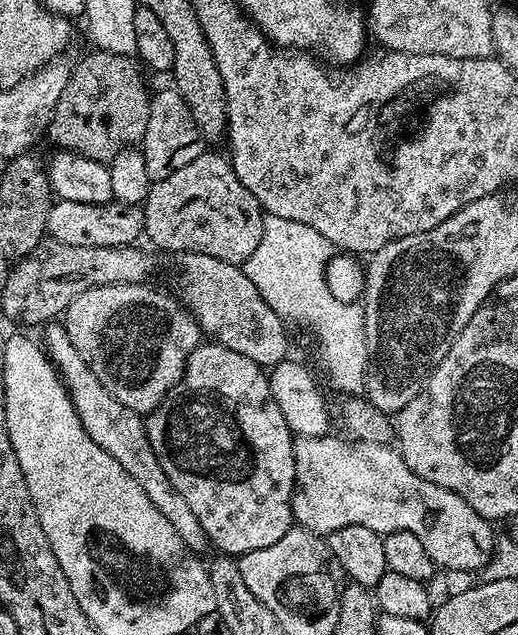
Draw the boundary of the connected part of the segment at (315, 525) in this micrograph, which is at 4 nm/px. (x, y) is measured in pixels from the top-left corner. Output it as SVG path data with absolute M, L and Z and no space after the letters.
M300 437L295 447L295 496L291 498L291 512L300 526L320 535L336 533L343 527L369 527L381 534L409 531L425 543L429 559L443 571L451 569L482 570L490 561L497 544L492 522L477 515L465 499L440 485L421 479L405 463L398 448L379 445L378 440L363 442L356 439L342 441L339 437Z

